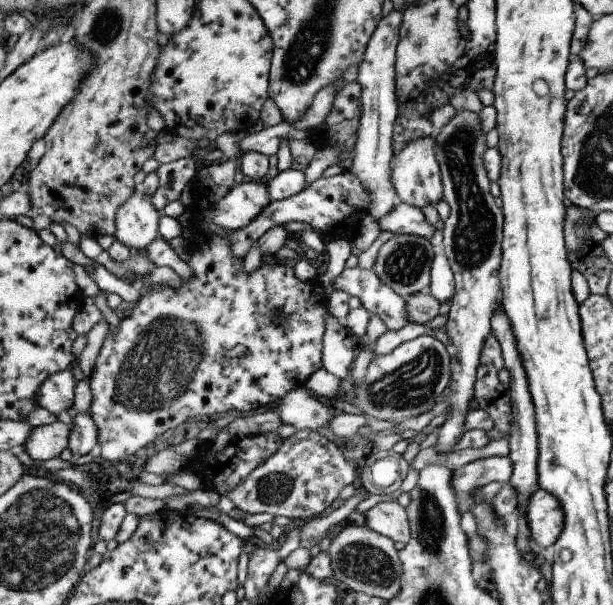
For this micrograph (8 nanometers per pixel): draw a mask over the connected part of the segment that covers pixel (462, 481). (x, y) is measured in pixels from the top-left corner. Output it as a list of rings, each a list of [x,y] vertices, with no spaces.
[[[509,456],[476,460],[454,471],[454,493],[464,497],[489,483],[499,482],[505,485],[510,483],[513,474],[514,463]]]

